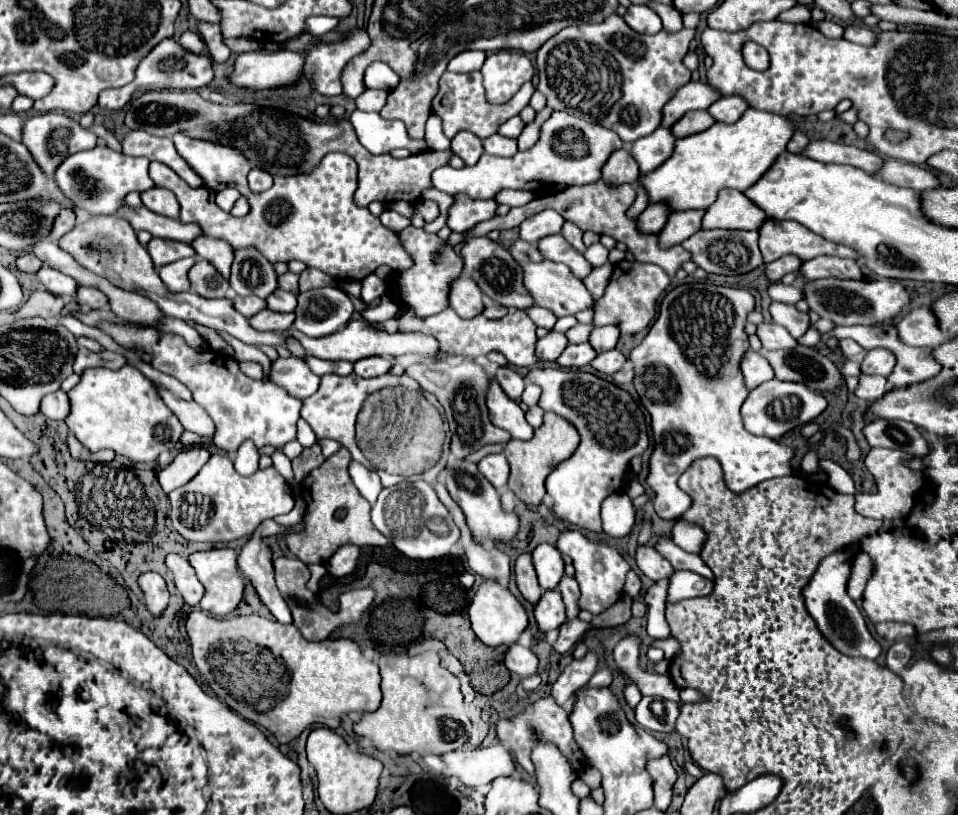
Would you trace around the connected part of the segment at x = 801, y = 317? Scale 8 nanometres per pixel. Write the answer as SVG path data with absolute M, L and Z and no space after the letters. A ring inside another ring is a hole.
M773 302L769 306L771 318L775 324L781 324L789 330L793 338L801 338L809 328L809 316L799 312L793 304L783 304L783 302Z

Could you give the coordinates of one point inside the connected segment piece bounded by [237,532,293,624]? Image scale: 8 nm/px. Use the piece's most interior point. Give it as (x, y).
(255, 562)

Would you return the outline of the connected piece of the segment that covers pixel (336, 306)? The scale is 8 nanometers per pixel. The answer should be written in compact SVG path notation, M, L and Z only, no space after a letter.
M335 286L301 292L297 300L297 320L291 328L297 328L313 338L333 334L333 330L347 326L355 312L351 298Z

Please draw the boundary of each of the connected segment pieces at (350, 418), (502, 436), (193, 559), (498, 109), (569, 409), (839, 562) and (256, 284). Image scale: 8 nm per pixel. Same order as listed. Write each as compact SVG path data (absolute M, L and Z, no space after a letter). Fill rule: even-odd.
M329 374L321 378L321 386L319 390L309 396L307 400L303 400L303 408L301 408L301 416L303 420L313 428L317 440L323 438L333 438L337 442L341 442L353 456L353 460L357 458L359 446L355 442L355 420L357 420L357 412L361 410L365 398L375 392L381 390L385 386L397 386L397 376L391 374L383 374L379 378L359 378L357 374L349 374L349 376L337 376L337 374Z
M465 358L463 362L451 366L445 360L431 360L431 362L419 362L405 370L407 376L417 380L423 390L433 392L441 406L445 408L445 416L451 430L451 454L455 458L465 458L471 452L477 452L479 448L487 444L505 444L511 440L511 434L493 426L489 422L489 410L485 406L485 394L491 382L491 376L483 366L479 366L475 360Z
M213 548L213 550L205 550L205 552L193 552L189 556L189 564L195 568L197 578L201 580L201 584L205 586L205 594L199 602L199 608L213 614L213 616L227 616L229 612L233 612L237 608L237 604L243 598L243 580L239 576L237 570L237 562L235 562L235 552L231 548Z
M445 72L441 76L441 82L439 82L439 92L437 96L433 98L433 104L431 104L431 112L435 116L441 118L441 124L445 126L445 136L447 138L453 138L459 130L469 130L473 134L477 134L479 138L487 138L491 134L497 132L497 128L517 116L527 104L529 104L529 98L531 94L535 92L533 84L531 82L525 82L523 88L503 106L489 106L487 104L487 98L485 98L485 88L481 84L481 72L471 72L471 74L453 74L453 72Z
M533 368L525 376L525 382L527 378L543 390L539 406L545 412L565 412L567 420L571 420L581 434L579 448L561 464L557 464L557 468L553 468L545 480L551 508L565 522L591 532L603 532L599 516L601 502L611 494L625 492L631 458L635 454L643 454L649 446L647 414L627 390L591 372Z
M841 548L837 552L833 552L829 558L825 558L825 562L819 564L817 572L813 574L811 582L807 584L807 588L803 590L805 594L805 604L809 614L813 616L813 620L817 622L819 630L823 632L823 636L845 656L861 656L867 660L877 660L877 656L881 654L881 646L879 642L871 636L871 632L867 630L865 618L861 616L859 608L855 606L855 602L849 598L847 594L847 580L851 574L851 560L853 560L853 552Z
M243 248L235 250L229 282L239 296L255 294L259 298L267 298L277 288L277 274L273 264L257 250Z

